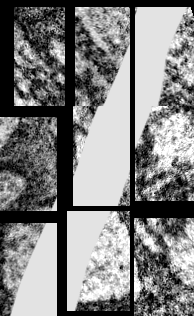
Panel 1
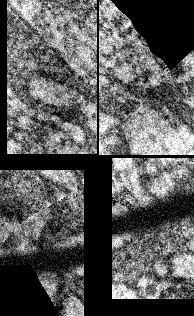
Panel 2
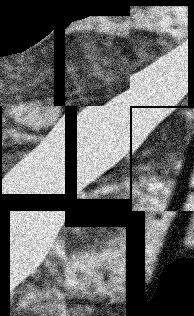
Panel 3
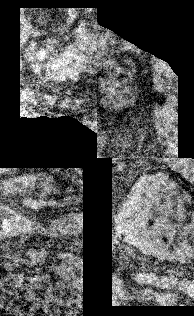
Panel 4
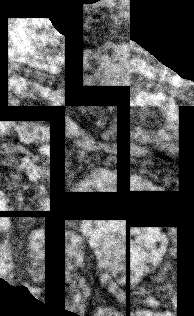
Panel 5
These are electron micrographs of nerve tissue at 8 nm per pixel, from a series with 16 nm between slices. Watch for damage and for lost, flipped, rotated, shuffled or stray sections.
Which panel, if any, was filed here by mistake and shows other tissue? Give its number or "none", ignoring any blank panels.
3

